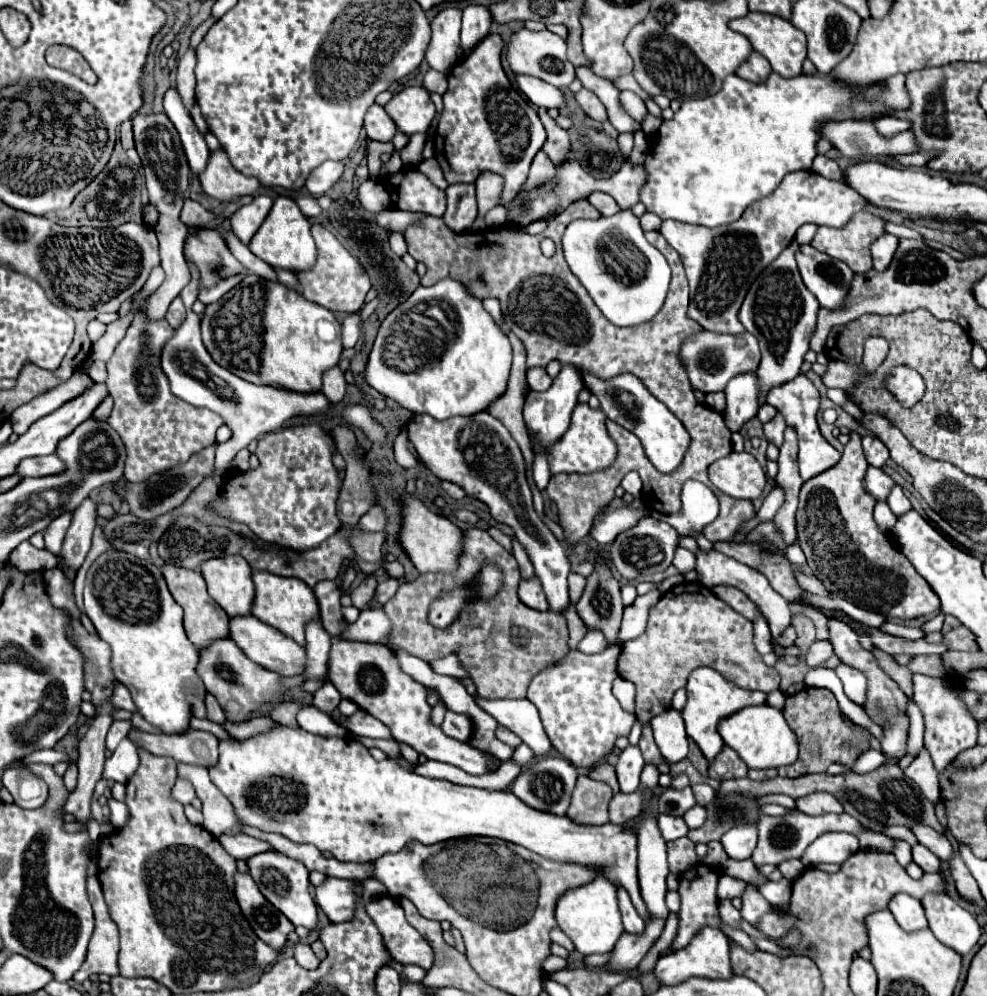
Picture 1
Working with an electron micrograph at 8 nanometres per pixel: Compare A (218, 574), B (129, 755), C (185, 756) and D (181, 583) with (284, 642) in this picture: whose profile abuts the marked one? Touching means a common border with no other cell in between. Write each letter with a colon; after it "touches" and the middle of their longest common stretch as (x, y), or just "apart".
A: touches (241, 616)
B: apart
C: apart
D: touches (229, 628)

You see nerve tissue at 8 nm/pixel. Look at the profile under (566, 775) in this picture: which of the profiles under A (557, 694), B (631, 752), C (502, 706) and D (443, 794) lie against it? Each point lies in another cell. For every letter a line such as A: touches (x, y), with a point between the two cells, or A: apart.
A: touches (568, 761)
B: apart
C: touches (545, 756)
D: touches (532, 806)

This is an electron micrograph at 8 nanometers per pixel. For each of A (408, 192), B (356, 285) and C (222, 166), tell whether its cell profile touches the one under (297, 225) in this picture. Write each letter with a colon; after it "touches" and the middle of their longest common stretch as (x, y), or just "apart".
A: apart
B: touches (316, 251)
C: apart

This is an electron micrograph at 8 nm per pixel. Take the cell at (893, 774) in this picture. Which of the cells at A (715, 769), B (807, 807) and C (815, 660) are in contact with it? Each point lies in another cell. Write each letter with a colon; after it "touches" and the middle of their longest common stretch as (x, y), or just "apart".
A: touches (732, 778)
B: touches (828, 792)
C: apart

